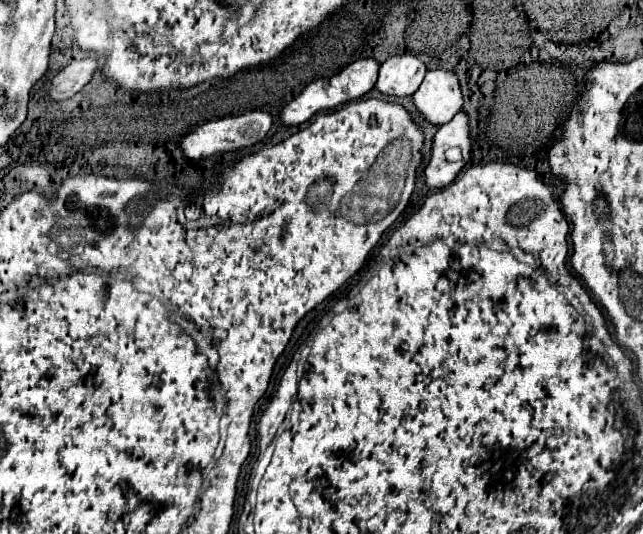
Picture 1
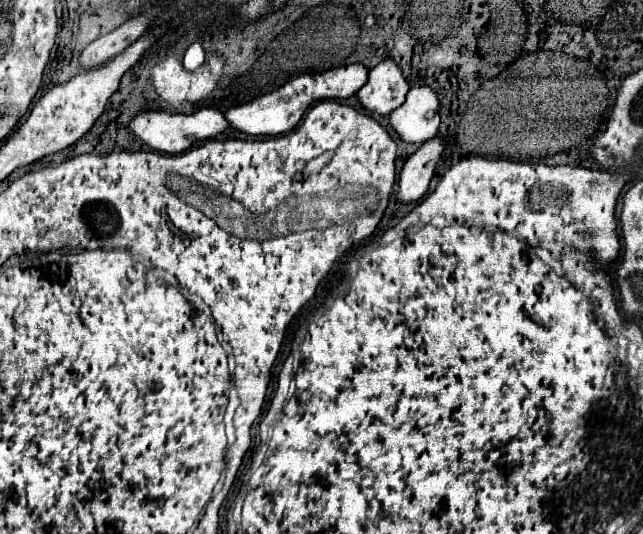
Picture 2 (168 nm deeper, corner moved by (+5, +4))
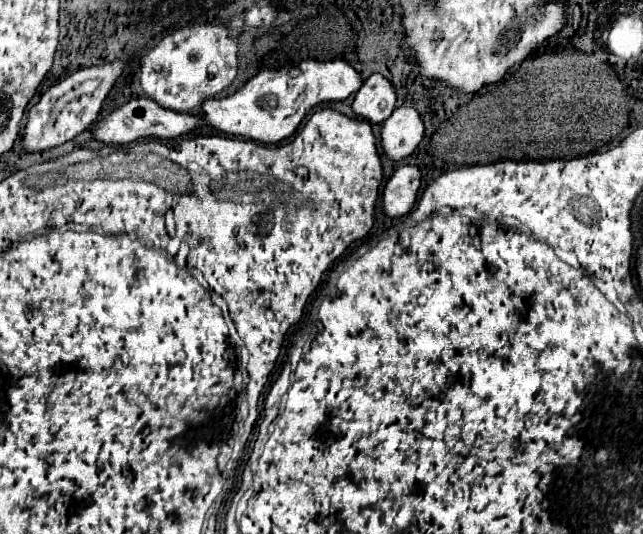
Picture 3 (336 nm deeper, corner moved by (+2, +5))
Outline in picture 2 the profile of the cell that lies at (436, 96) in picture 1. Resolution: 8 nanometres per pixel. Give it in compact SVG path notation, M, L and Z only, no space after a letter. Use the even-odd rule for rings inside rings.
M414 87L406 101L390 113L390 127L406 143L424 143L438 131L438 97L430 87Z

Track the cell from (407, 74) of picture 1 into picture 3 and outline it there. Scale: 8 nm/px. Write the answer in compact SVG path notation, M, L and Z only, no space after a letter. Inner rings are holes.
M371 74L355 94L353 110L371 124L381 124L393 112L397 102L395 86L383 74Z

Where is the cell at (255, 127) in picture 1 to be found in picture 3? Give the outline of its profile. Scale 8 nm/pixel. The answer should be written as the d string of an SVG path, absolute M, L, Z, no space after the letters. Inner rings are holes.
M137 98L127 102L123 108L113 110L107 118L101 118L93 126L93 134L97 140L107 144L131 144L137 140L175 140L181 134L187 134L203 124L203 118L199 114L179 114L173 110L167 110L159 106L157 102L151 102L149 98Z

